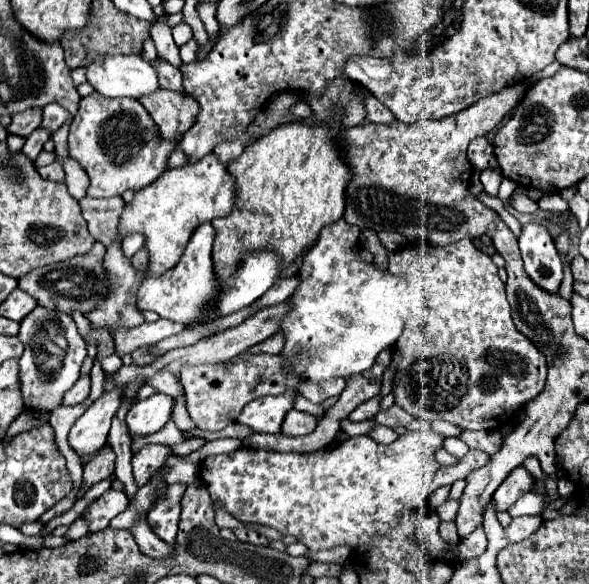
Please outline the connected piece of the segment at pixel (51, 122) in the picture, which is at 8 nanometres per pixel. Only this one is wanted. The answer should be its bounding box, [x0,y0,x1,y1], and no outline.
[41,104,67,132]

